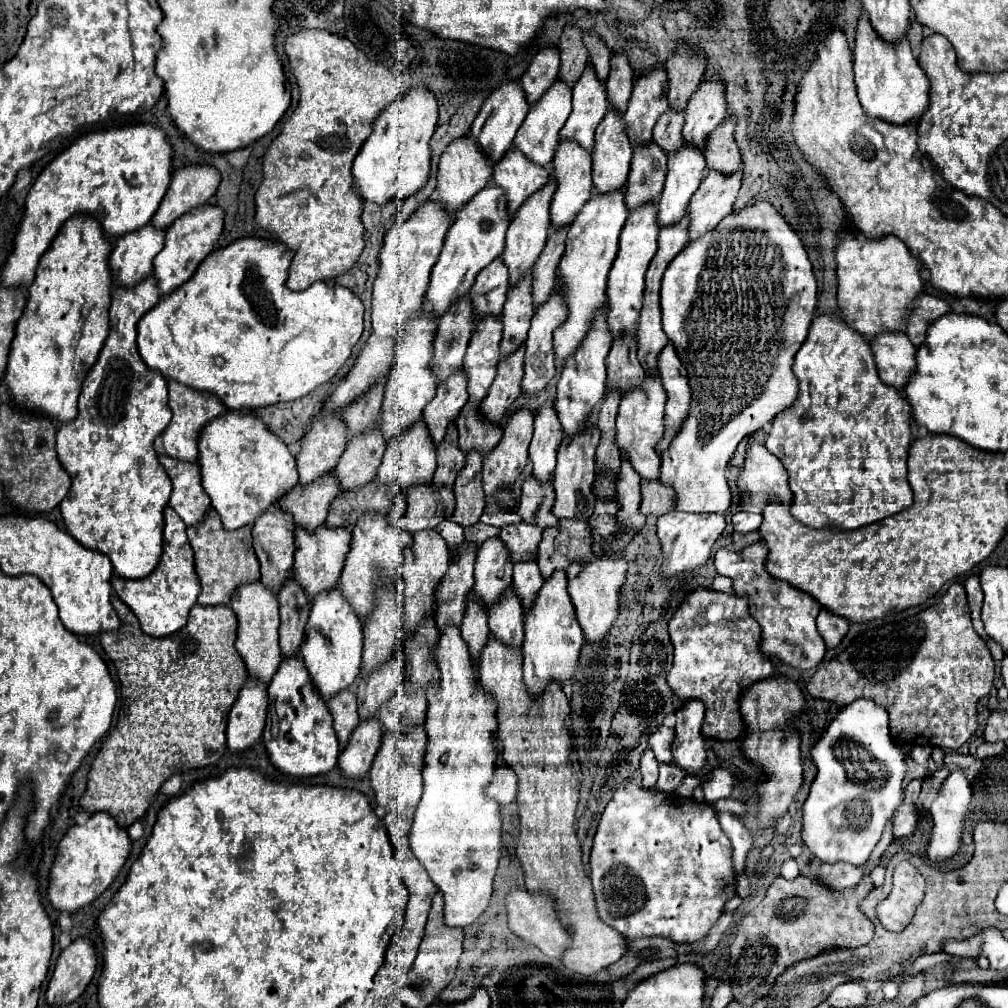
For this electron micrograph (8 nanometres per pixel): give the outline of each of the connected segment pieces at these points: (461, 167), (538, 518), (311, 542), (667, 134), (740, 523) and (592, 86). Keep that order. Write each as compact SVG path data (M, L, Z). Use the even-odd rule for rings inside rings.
M461 136L453 140L441 154L435 194L439 200L443 200L443 206L447 206L451 212L457 212L463 204L471 200L471 196L475 196L483 186L487 186L491 174L493 174L493 168L491 164L487 164L487 160L483 160L483 152L479 152L479 146L475 144L475 140L471 140L471 136Z
M531 476L521 488L521 500L517 512L525 522L547 528L559 524L559 520L551 512L553 504L555 504L555 490L551 488L551 480L547 484L539 484L539 480Z
M321 524L317 530L295 528L293 578L305 588L309 600L313 600L319 592L329 590L337 584L349 544L351 544L351 532L347 532L347 528L327 528L327 524Z
M671 108L659 118L653 128L653 142L665 152L677 152L683 146L683 112L671 112Z
M737 512L733 516L735 532L751 532L757 530L761 524L761 514L749 514L749 512Z
M587 64L585 72L573 86L573 110L561 128L563 140L573 140L585 150L593 148L593 136L597 124L607 114L607 90L605 84L595 76L595 68Z

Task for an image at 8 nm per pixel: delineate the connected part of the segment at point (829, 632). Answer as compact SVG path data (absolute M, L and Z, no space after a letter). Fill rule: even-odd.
M823 608L817 616L817 628L819 628L827 648L837 648L849 630L849 620L839 618L839 616L835 616Z

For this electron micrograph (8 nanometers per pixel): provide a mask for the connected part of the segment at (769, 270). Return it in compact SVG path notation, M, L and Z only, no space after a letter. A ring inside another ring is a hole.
M765 200L749 204L747 208L735 210L731 216L727 216L725 220L719 222L719 228L715 228L715 232L707 232L707 236L699 236L699 240L691 240L691 244L687 244L671 260L671 264L665 270L663 282L661 282L661 324L663 324L663 332L667 334L667 338L675 344L679 360L687 368L689 386L691 386L691 408L689 408L687 420L683 420L681 430L677 432L675 440L661 454L661 474L659 474L659 478L665 484L675 488L675 492L677 492L677 500L675 500L677 506L675 508L677 510L685 510L685 512L721 512L723 514L729 508L731 490L727 486L725 470L727 470L727 462L731 460L737 444L747 434L755 434L765 424L769 424L779 412L789 408L797 398L797 378L795 378L791 366L793 366L793 358L795 358L797 350L801 348L801 344L805 342L805 336L809 332L811 320L815 316L815 304L817 304L817 282L815 282L815 276L811 272L811 262L807 258L803 242L793 232L793 228L785 222L785 218Z

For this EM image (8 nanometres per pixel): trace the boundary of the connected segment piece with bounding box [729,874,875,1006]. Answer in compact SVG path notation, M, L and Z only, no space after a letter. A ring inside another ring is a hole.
M865 874L857 886L847 890L831 890L825 884L805 876L797 876L791 882L779 876L769 886L767 896L761 900L761 904L749 912L749 916L755 914L757 920L761 922L759 924L751 922L745 928L745 920L743 920L743 928L739 928L731 944L729 982L731 982L733 998L743 1006L751 1006L771 990L775 980L789 966L805 958L813 958L827 950L857 948L869 944L875 936L875 926L859 910L859 902L871 892L871 888L873 882L869 874ZM765 914L771 914L769 928L765 922ZM741 936L749 938L749 942L743 948L741 948Z

